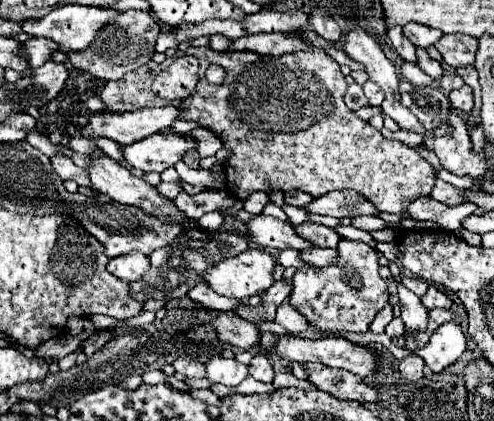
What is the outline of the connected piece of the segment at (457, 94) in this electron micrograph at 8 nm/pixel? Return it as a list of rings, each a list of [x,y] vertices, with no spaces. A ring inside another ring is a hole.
[[[464,84],[462,88],[458,90],[452,90],[450,92],[450,102],[454,108],[460,108],[460,110],[466,110],[470,112],[472,106],[474,106],[474,96],[472,96],[472,88],[468,84]]]

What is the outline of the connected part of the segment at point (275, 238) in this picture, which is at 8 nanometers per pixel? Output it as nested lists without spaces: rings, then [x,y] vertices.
[[[264,214],[254,216],[246,226],[248,226],[250,240],[262,248],[278,248],[278,250],[292,248],[292,250],[302,252],[314,246],[310,244],[308,238],[298,236],[292,224],[272,218],[272,216],[264,216]]]

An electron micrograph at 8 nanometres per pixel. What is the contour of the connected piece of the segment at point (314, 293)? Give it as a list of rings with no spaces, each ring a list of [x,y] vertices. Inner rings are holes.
[[[340,240],[338,244],[338,264],[330,268],[306,266],[296,272],[292,278],[292,294],[288,298],[302,316],[318,330],[336,334],[336,332],[368,332],[370,322],[376,312],[388,302],[386,282],[378,274],[376,250],[352,240]]]

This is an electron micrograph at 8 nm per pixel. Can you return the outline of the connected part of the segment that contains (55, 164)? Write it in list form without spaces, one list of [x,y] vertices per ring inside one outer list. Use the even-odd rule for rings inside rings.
[[[58,152],[58,154],[52,156],[52,168],[56,170],[56,174],[58,174],[62,180],[76,180],[78,186],[88,186],[88,188],[92,188],[88,176],[86,176],[86,172],[84,172],[84,168],[76,166],[76,164],[74,164],[68,156],[64,156],[62,152]]]

